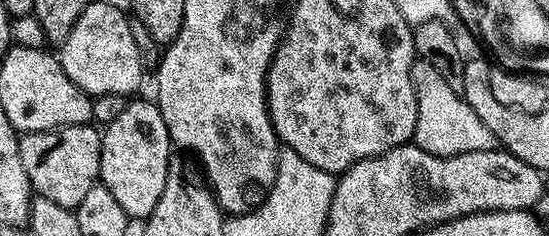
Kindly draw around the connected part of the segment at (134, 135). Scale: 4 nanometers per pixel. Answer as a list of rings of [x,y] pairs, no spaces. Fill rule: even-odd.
[[[131,99],[124,110],[120,110],[120,114],[116,114],[116,118],[105,125],[101,138],[102,153],[98,171],[101,184],[110,191],[112,198],[116,198],[116,202],[120,202],[127,217],[150,216],[152,210],[156,210],[160,194],[164,192],[164,182],[170,173],[172,159],[172,141],[157,103]]]

